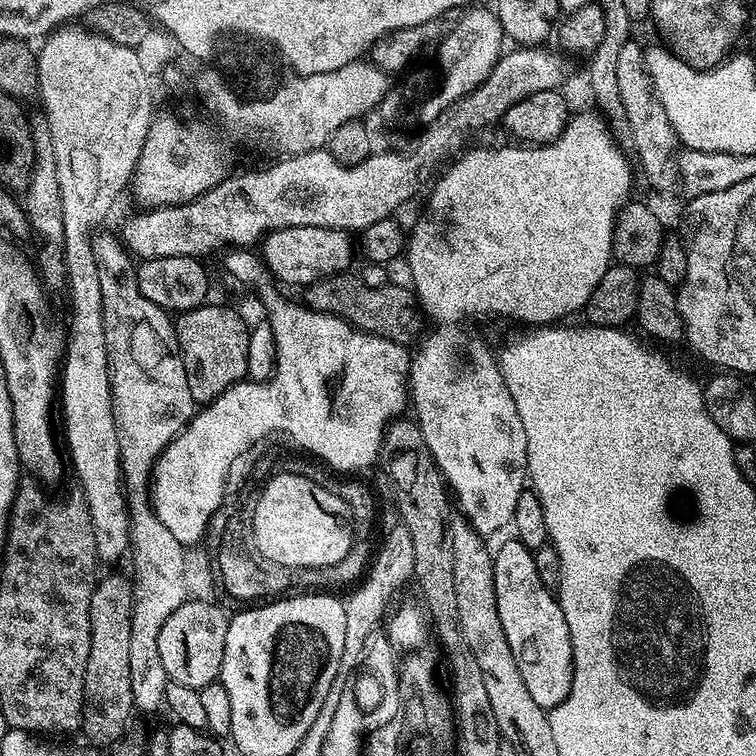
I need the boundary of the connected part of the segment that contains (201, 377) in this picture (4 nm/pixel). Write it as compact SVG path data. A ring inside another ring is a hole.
M205 302L199 308L181 312L175 317L176 337L186 366L190 394L197 405L207 406L247 377L249 325L232 308Z

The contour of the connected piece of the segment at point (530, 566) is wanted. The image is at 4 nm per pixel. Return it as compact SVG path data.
M509 538L500 549L495 549L492 558L494 598L498 618L502 618L502 630L506 630L514 662L518 662L518 670L522 674L522 682L526 682L526 690L530 690L534 702L550 710L570 694L572 643L566 614L562 614L562 606L554 592L538 578L533 553L533 549L515 538Z

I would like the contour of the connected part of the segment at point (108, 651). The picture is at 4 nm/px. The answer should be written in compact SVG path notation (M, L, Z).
M125 575L125 576L126 577L124 577L124 576L108 576L105 578L105 580L103 577L103 579L101 579L99 581L99 583L97 583L96 589L94 590L94 594L90 598L90 626L92 627L92 629L90 630L90 658L88 659L88 662L86 664L86 674L84 675L84 722L82 725L82 732L83 732L83 735L86 734L89 736L90 739L93 740L93 742L91 741L91 743L93 745L112 744L112 743L113 743L112 745L115 745L117 742L120 742L120 741L115 742L115 740L120 740L123 738L124 731L127 730L128 723L130 723L132 720L132 712L134 713L134 705L132 702L132 687L130 686L130 634L132 633L132 585L133 585L133 581L131 579L129 579L129 577L127 575Z

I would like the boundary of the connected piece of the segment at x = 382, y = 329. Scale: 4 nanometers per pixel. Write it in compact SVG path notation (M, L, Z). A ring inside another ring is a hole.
M337 274L307 285L305 292L308 293L302 300L307 307L313 308L316 312L339 316L341 320L345 320L361 332L371 332L374 336L381 336L405 346L412 346L412 343L415 345L421 335L417 297L411 287L403 288L400 284L387 282L380 288L375 288L366 286L359 275Z

